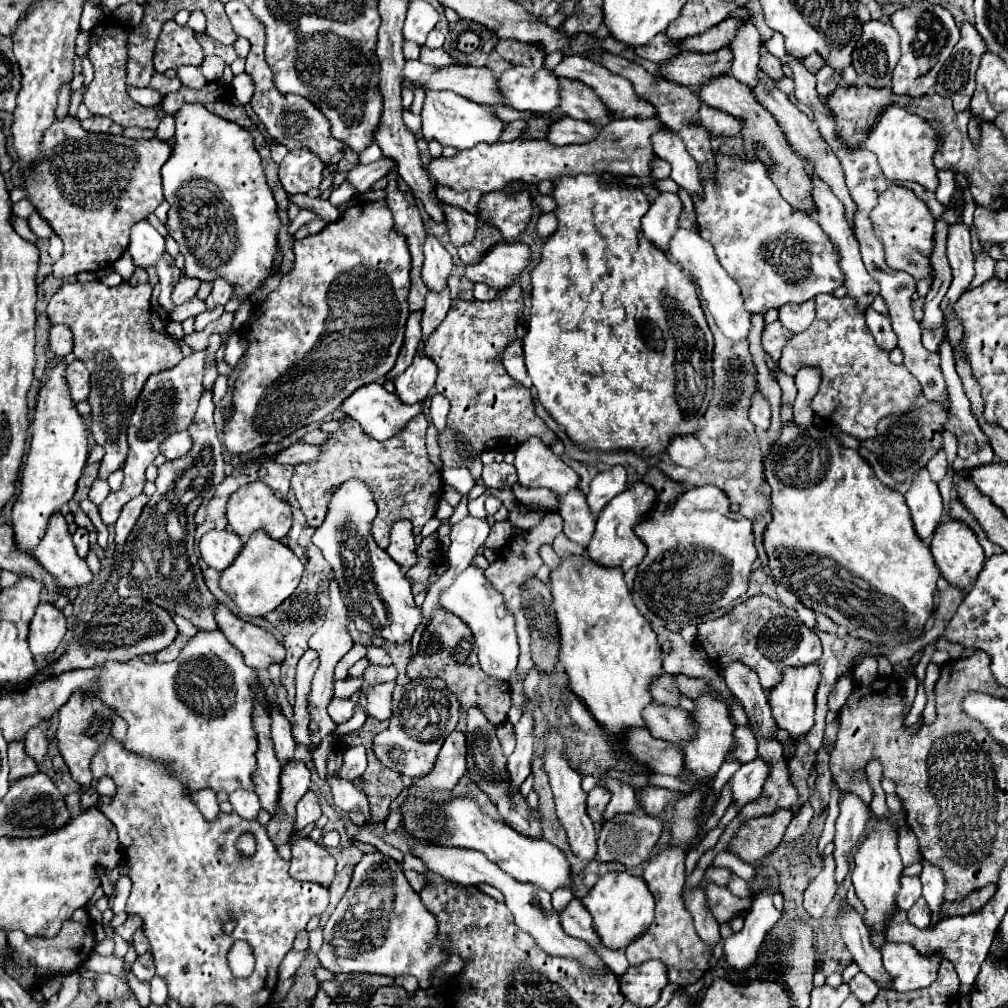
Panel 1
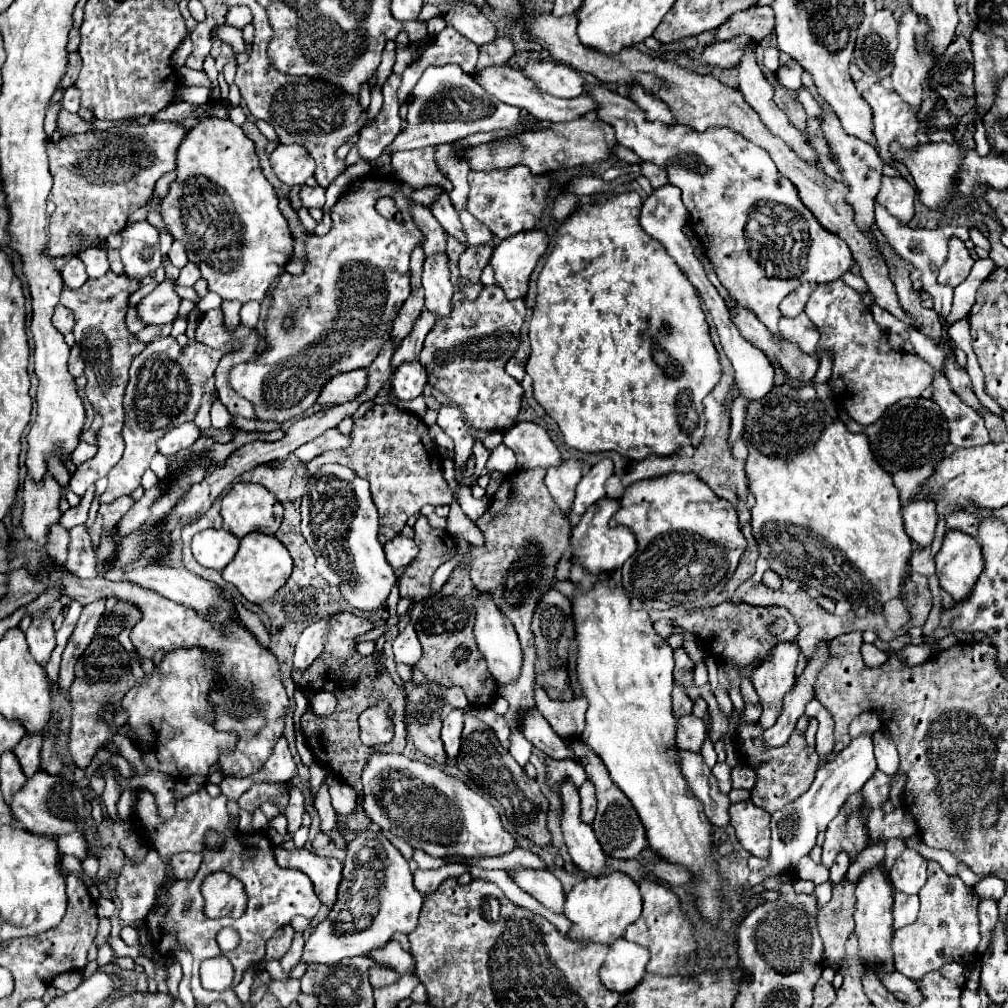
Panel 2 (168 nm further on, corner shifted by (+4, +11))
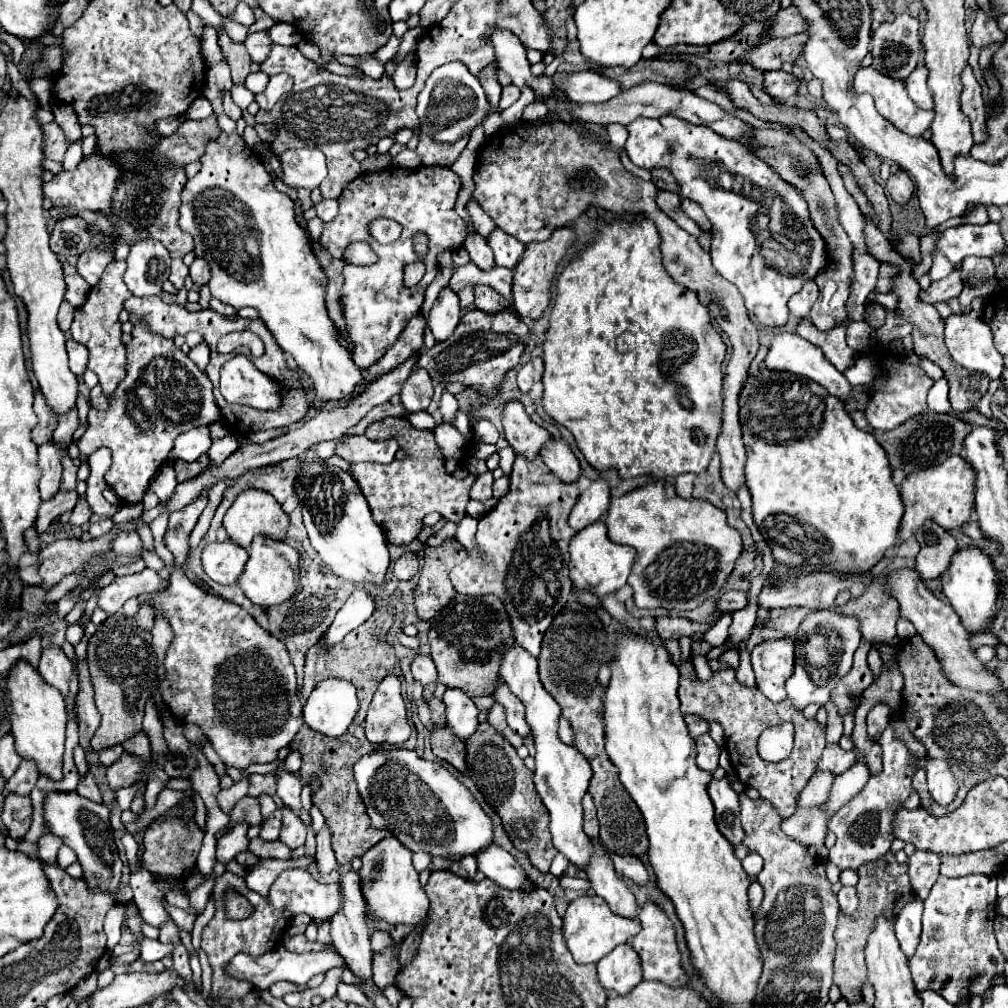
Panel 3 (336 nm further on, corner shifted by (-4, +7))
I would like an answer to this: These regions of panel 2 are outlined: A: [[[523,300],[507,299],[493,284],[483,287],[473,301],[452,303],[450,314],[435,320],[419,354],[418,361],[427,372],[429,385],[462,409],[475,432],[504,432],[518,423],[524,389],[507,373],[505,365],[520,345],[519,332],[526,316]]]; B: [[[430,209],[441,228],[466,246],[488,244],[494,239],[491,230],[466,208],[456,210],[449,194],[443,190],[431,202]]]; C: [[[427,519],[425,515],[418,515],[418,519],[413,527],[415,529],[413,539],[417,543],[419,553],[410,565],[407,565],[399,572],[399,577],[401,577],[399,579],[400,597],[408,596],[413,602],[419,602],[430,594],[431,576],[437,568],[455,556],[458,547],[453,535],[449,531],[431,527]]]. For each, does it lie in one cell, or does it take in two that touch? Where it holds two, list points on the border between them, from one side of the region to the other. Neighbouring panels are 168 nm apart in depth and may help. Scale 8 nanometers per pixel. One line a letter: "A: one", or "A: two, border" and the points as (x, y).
A: one
B: two, border (458, 210), (457, 215), (464, 234), (465, 244)
C: one

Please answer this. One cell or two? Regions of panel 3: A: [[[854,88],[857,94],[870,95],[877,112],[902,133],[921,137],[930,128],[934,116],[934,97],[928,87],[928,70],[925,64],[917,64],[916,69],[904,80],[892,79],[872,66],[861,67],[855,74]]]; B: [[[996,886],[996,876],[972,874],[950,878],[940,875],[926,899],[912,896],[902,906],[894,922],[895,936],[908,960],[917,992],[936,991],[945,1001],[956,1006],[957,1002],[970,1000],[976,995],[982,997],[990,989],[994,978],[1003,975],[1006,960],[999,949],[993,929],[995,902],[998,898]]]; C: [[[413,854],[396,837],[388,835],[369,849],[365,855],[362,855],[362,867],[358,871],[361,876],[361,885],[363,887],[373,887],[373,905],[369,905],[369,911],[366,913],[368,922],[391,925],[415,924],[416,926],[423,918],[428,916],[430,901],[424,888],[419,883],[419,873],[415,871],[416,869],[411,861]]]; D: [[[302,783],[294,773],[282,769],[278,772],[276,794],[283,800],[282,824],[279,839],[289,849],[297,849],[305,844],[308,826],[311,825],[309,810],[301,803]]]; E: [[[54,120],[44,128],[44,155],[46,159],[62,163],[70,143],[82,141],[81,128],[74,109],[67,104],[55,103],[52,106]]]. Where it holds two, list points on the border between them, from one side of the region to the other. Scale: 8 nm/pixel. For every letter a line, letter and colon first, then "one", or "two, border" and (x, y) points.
A: two, border (904, 80), (908, 96), (920, 108), (933, 110)
B: two, border (923, 900), (919, 940), (912, 956), (907, 959)
C: one
D: two, border (285, 806), (288, 806), (307, 826)
E: two, border (54, 120), (62, 132), (69, 144)

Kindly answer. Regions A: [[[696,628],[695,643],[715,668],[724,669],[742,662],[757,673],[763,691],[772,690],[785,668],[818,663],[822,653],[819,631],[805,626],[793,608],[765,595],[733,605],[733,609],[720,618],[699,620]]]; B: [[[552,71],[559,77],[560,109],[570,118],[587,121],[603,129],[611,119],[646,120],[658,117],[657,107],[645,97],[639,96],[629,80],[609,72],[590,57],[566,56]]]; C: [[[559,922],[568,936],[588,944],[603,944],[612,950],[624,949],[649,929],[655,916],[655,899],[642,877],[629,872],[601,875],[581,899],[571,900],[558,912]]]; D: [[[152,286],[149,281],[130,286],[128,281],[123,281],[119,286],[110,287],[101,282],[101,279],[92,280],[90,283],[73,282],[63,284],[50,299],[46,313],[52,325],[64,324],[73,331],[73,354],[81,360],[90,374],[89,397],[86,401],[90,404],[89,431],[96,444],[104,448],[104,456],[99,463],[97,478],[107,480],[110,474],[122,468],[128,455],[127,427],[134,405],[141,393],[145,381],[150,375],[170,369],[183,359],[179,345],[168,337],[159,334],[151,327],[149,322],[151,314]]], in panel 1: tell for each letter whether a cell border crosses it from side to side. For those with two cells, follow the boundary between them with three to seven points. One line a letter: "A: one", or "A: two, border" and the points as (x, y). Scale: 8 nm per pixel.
A: one
B: two, border (559, 77), (567, 77), (588, 85), (609, 107), (614, 118)
C: two, border (581, 899), (582, 905), (592, 919), (592, 930), (600, 943)
D: one

